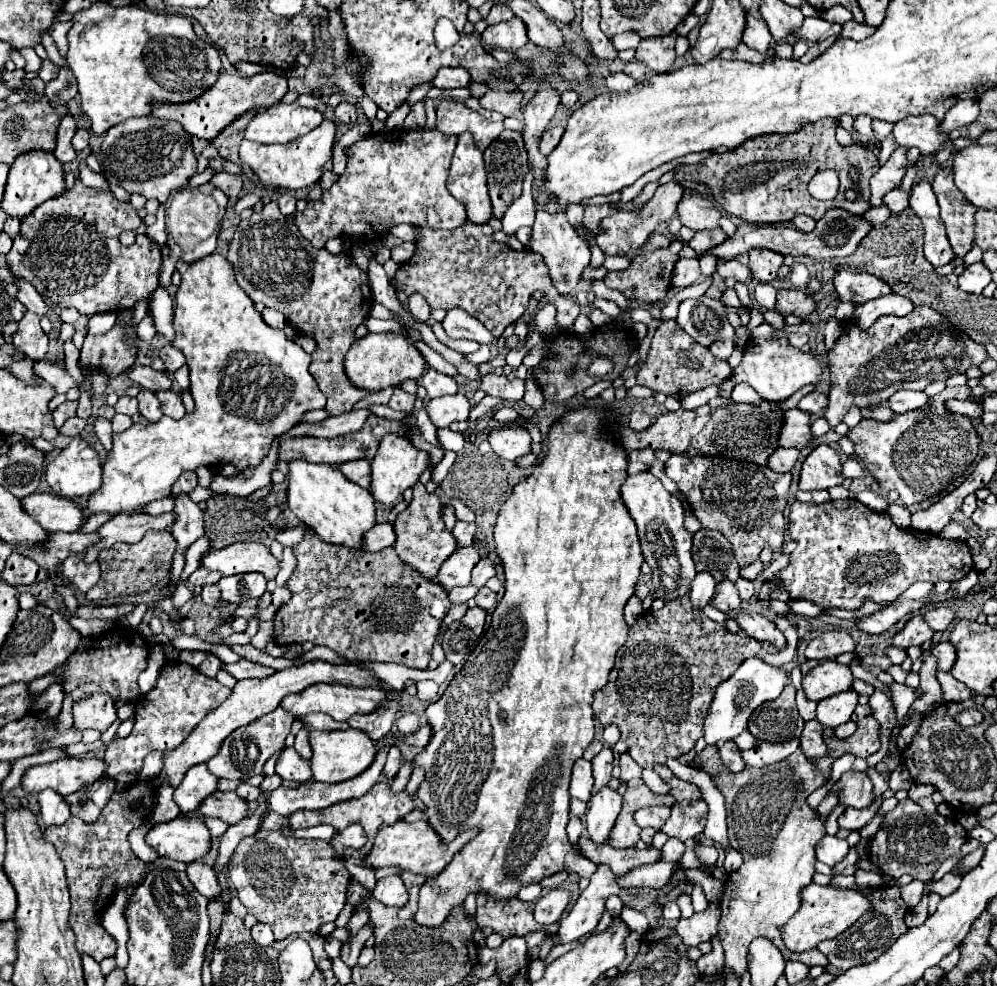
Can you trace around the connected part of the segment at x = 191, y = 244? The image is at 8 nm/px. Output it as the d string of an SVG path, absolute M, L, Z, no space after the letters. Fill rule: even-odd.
M201 185L201 187L187 187L177 191L177 195L171 201L171 209L167 209L167 245L169 245L169 255L163 259L163 265L167 265L167 273L159 275L159 285L163 289L169 289L171 285L171 275L175 271L177 261L183 263L193 263L199 261L215 251L217 245L217 235L221 231L221 221L219 220L219 203L213 195L217 187L213 185Z

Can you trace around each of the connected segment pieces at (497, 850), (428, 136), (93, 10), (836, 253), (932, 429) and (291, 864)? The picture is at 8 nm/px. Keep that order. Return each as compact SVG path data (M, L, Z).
M601 407L569 409L563 417L559 417L551 425L549 435L547 435L545 457L539 461L539 465L535 465L533 473L525 481L521 481L521 483L517 483L517 487L513 487L509 499L501 505L501 511L499 511L499 517L495 523L495 547L497 547L497 555L505 567L505 595L493 613L491 625L483 631L479 645L471 653L471 657L467 659L463 669L451 679L451 683L445 689L445 693L441 695L441 699L427 707L427 721L433 727L433 735L431 735L431 741L425 747L425 751L419 753L413 761L413 765L421 765L427 771L425 781L421 783L421 787L417 791L417 797L421 797L421 801L427 805L425 817L431 823L431 827L443 837L443 841L451 841L453 837L457 837L457 833L467 831L471 827L479 827L481 831L473 841L469 841L459 851L459 855L453 857L453 861L449 863L449 867L445 871L441 871L439 875L435 875L423 883L421 895L419 895L419 911L415 915L415 921L419 925L441 927L445 923L447 913L455 905L463 903L469 893L487 891L497 899L511 899L511 897L517 897L521 885L539 883L543 877L553 875L561 869L567 869L569 873L577 873L579 877L585 877L585 879L589 879L597 871L597 865L593 861L575 853L573 845L567 839L565 829L567 829L567 821L569 821L569 801L571 801L569 777L571 777L573 761L581 759L583 751L593 741L593 709L591 709L593 693L607 683L615 653L627 641L629 625L623 619L623 607L625 607L627 599L635 593L635 583L639 579L639 567L643 563L635 521L629 517L629 511L625 509L625 503L621 501L621 493L619 493L619 487L627 479L629 457L627 457L627 451L619 445L619 441L609 431L615 421L619 421L619 419L615 415L611 415L609 409L601 409Z
M437 129L371 133L351 147L347 169L341 177L337 177L331 189L327 189L319 201L309 203L303 213L293 213L289 219L299 227L299 233L315 247L325 247L329 239L341 235L357 235L365 241L379 241L389 233L393 225L399 223L433 229L457 229L467 221L465 207L457 199L453 199L453 195L445 187L455 145L455 135L445 135Z
M103 1L99 3L93 3L89 9L83 9L79 13L73 15L73 27L71 31L67 33L67 39L69 39L69 51L67 51L67 63L73 71L73 75L77 77L77 83L79 83L79 95L81 95L81 109L83 113L91 119L91 129L95 135L103 135L107 133L113 125L129 119L129 117L147 117L151 115L151 105L155 103L189 103L189 101L195 101L197 97L201 97L201 93L205 93L205 89L211 89L213 83L217 81L217 75L221 71L221 59L219 59L219 51L201 41L195 31L193 31L193 25L191 25L191 19L185 17L185 15L173 15L173 13L153 13L141 5L125 5L125 7L111 7Z
M833 207L833 209L829 209L829 213L825 213L817 221L817 225L815 225L815 229L811 233L803 233L803 231L797 231L795 227L783 227L783 225L739 223L733 237L729 237L721 245L717 245L717 249L709 249L705 253L715 255L717 259L733 259L733 257L737 257L741 253L747 253L749 249L759 247L759 249L771 249L771 251L781 253L781 255L793 255L793 257L807 255L807 257L831 261L831 259L839 259L839 257L849 257L871 229L873 229L873 225L867 223L863 219L863 215L853 215L853 213L845 211L845 209Z
M937 395L929 405L903 415L893 415L887 423L863 419L847 435L855 443L859 463L863 463L881 487L899 491L901 505L905 507L949 491L975 463L981 445L979 433L969 417L943 409L943 401L947 401L947 397Z
M353 823L345 827L343 831L335 831L335 835L329 841L323 839L298 839L292 836L281 835L277 831L263 833L263 843L259 843L261 833L245 837L239 841L229 865L227 875L231 881L231 887L237 891L237 897L247 907L247 911L259 921L271 927L277 941L287 939L293 933L319 933L319 927L323 923L335 921L341 909L347 901L347 885L351 881L351 875L345 867L345 849L361 849L367 843L367 835L359 823Z

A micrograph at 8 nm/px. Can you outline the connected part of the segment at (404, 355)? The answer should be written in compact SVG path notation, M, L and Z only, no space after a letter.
M367 333L351 345L345 357L347 377L355 387L367 391L381 391L387 387L395 387L405 379L419 379L425 369L427 361L403 333Z

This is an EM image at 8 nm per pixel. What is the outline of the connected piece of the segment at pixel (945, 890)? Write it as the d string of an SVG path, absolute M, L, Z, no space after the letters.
M947 873L941 881L933 883L933 891L935 891L937 895L941 895L941 897L949 897L949 895L957 889L959 881L961 881L961 877L957 877L957 875L953 875L953 873Z

